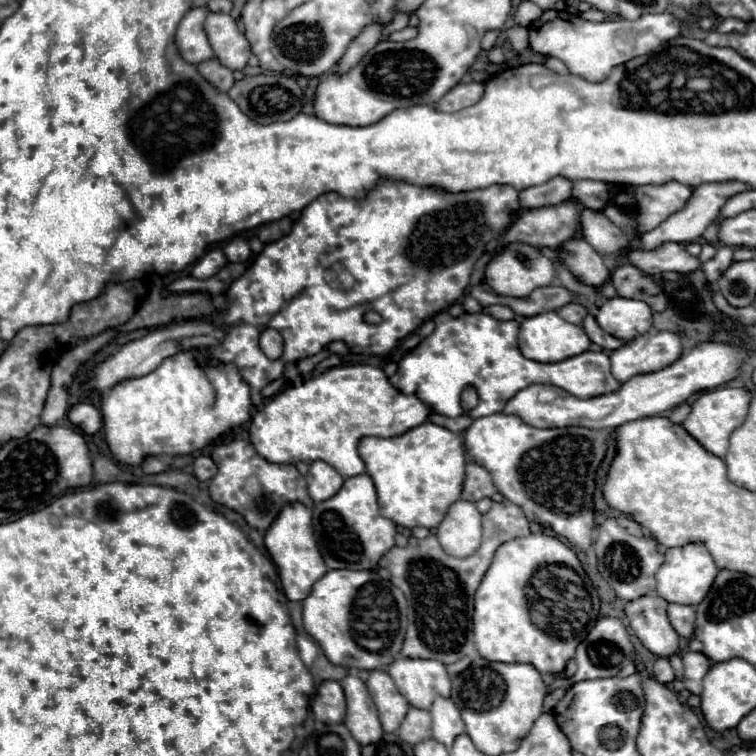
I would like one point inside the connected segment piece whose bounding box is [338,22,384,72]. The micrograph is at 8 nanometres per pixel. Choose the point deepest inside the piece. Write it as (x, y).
(370, 36)

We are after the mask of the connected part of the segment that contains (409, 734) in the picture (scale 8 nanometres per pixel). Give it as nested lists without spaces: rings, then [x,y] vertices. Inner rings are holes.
[[[410,708],[406,714],[406,720],[402,722],[398,736],[402,738],[402,742],[416,746],[424,740],[430,740],[430,714],[426,710],[414,710]]]

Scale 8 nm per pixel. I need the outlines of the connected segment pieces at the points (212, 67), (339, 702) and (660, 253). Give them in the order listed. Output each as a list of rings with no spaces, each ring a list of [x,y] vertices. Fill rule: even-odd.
[[[212,58],[210,62],[202,62],[198,64],[198,72],[206,78],[206,82],[210,82],[218,92],[228,92],[234,84],[232,78],[232,70],[226,70],[216,58]]]
[[[326,680],[318,686],[312,702],[312,714],[324,724],[338,724],[346,716],[346,698],[338,682]]]
[[[666,244],[658,250],[646,252],[646,250],[630,250],[628,252],[630,264],[638,266],[646,274],[662,274],[662,272],[682,272],[690,274],[700,268],[700,260],[686,252],[682,244]]]

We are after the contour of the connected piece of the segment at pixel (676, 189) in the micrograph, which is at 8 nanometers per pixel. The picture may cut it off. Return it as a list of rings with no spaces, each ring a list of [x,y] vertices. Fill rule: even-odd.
[[[668,182],[666,186],[638,186],[634,188],[634,192],[638,212],[642,214],[640,234],[656,228],[666,218],[680,212],[692,196],[692,188],[678,182]]]

